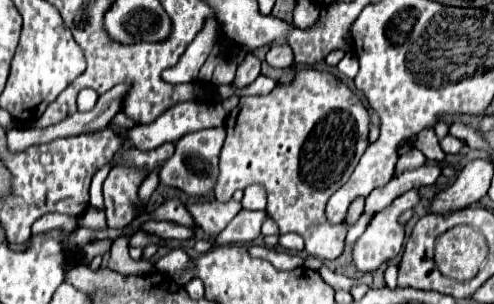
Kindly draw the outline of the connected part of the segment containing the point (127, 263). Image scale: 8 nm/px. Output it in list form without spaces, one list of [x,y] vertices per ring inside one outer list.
[[[125,235],[113,241],[108,268],[126,275],[144,275],[155,272],[156,269],[150,261],[136,261],[130,257],[128,246],[130,237]]]

